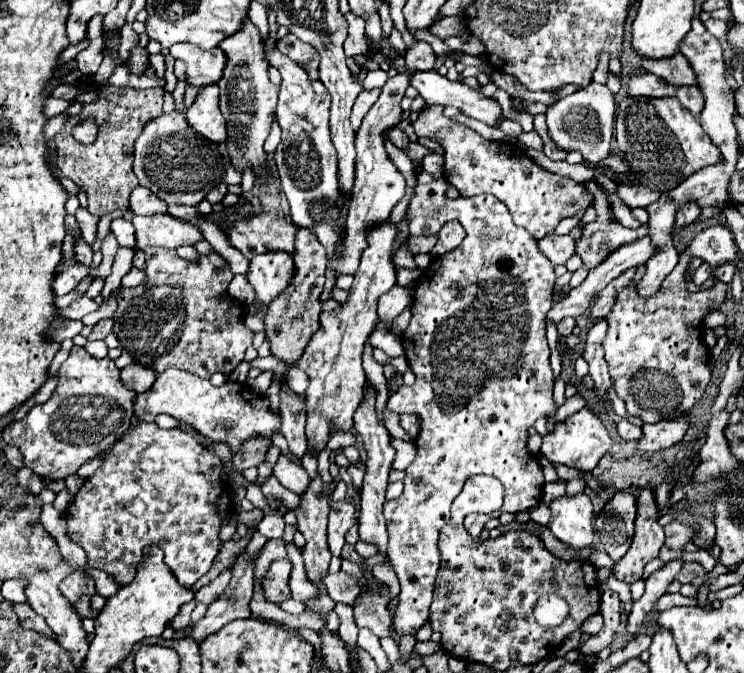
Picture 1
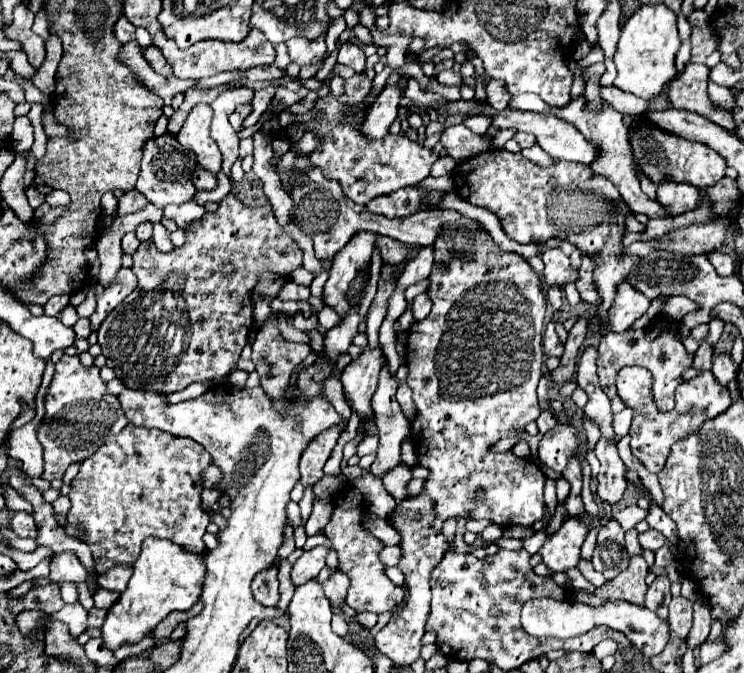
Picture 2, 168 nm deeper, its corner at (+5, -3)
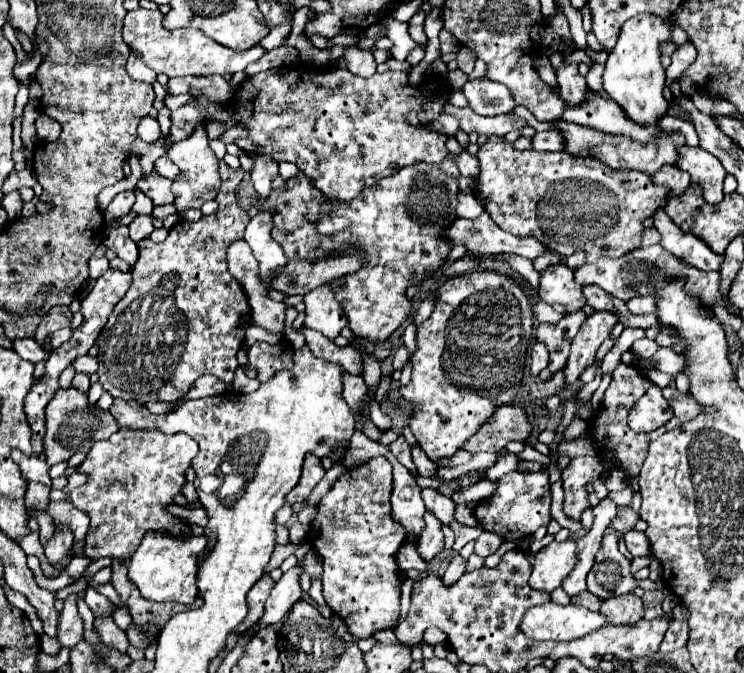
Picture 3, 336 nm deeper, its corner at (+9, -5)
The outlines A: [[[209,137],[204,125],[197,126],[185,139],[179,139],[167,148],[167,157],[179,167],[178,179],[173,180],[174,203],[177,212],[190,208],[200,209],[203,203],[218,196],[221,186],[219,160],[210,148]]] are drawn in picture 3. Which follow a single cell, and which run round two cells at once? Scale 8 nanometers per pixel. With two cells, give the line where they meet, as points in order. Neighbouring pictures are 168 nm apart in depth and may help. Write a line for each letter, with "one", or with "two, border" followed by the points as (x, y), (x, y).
A: one

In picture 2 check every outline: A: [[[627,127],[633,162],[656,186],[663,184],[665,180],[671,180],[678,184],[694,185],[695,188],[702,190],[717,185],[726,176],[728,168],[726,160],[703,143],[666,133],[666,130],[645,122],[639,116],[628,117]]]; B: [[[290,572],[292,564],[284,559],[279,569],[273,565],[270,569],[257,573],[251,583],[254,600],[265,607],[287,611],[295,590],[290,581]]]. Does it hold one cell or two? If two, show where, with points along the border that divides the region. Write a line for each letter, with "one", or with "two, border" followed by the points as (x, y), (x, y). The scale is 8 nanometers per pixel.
A: one
B: two, border (279, 569), (279, 596), (275, 606)

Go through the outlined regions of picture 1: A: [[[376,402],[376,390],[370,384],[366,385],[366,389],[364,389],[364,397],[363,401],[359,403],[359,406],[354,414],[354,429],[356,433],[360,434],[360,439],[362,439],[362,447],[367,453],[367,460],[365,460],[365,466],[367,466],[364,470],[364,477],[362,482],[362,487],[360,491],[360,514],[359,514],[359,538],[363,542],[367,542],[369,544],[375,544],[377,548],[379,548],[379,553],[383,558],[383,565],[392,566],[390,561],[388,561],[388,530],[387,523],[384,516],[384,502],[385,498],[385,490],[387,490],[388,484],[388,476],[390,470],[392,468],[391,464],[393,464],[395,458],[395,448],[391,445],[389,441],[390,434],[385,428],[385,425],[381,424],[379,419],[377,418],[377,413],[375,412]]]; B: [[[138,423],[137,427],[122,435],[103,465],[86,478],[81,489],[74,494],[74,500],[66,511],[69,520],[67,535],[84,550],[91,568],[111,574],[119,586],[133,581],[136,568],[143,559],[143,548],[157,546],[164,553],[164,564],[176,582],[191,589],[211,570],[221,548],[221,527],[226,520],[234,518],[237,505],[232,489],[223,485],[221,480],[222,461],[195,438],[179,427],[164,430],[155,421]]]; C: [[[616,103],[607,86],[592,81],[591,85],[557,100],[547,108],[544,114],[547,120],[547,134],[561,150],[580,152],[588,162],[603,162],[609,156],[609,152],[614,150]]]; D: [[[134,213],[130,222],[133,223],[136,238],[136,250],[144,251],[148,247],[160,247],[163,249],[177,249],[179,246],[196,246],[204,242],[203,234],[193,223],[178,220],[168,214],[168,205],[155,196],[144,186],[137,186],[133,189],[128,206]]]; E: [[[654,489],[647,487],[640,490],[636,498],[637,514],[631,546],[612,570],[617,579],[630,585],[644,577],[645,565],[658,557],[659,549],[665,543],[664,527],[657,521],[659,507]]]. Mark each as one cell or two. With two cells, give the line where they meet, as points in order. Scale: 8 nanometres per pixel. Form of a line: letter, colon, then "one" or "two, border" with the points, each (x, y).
A: one
B: one
C: one
D: two, border (167, 213), (150, 215), (134, 214)
E: one

